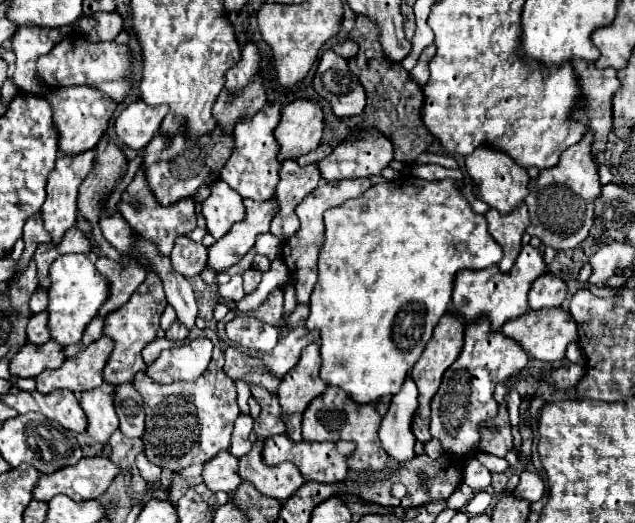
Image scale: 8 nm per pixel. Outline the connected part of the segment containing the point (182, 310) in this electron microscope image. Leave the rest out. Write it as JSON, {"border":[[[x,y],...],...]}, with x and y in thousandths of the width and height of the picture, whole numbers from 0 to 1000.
{"border":[[[224,457],[220,484],[227,484],[233,507],[239,507],[239,518],[255,533],[261,572],[274,587],[280,614],[290,618],[296,629],[306,625],[312,587],[309,587],[309,572],[306,572],[306,556],[299,549],[299,537],[271,514],[268,491],[258,491],[246,465]]]}

